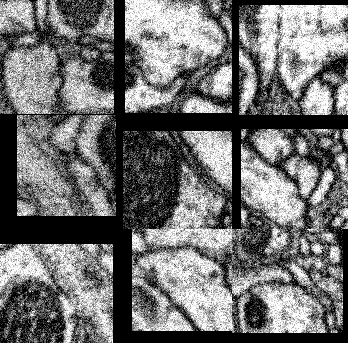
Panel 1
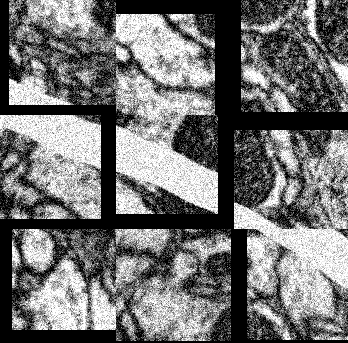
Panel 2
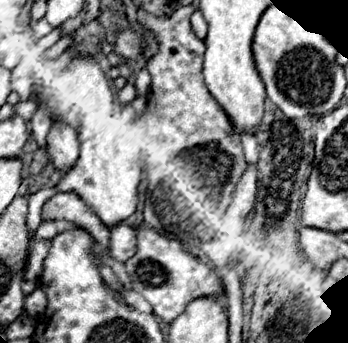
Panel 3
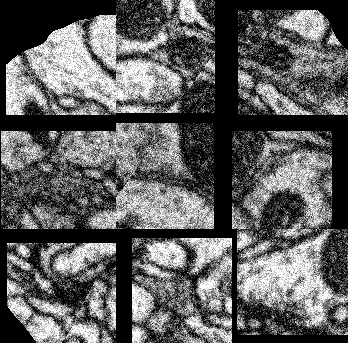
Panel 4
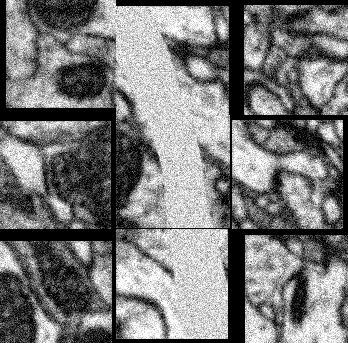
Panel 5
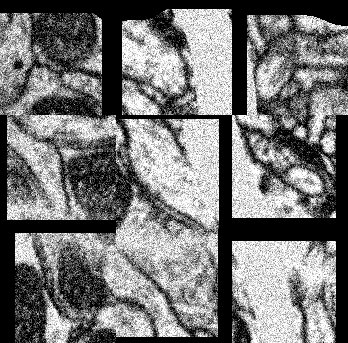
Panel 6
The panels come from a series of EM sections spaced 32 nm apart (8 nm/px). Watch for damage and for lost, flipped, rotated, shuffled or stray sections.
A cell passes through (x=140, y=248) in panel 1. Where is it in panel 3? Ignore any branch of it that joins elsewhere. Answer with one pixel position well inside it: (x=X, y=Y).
(x=250, y=147)

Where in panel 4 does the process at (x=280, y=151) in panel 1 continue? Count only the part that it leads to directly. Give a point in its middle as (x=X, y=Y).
(x=168, y=254)

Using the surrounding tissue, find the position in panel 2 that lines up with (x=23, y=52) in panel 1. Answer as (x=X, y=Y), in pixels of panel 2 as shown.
(x=317, y=309)

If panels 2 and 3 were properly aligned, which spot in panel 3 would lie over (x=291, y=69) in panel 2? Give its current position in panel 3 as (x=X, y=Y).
(x=279, y=156)

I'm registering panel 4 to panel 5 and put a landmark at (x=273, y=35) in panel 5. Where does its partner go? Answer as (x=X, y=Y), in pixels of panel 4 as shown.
(x=199, y=322)

